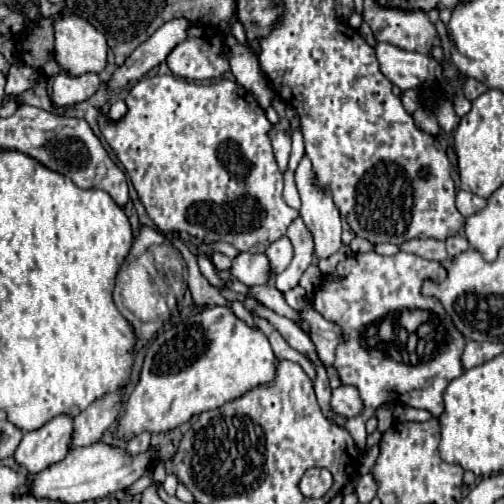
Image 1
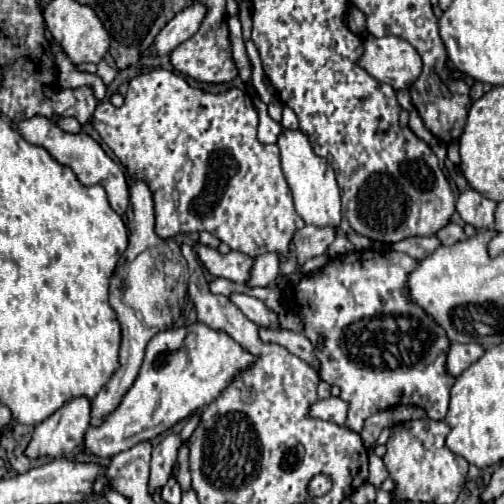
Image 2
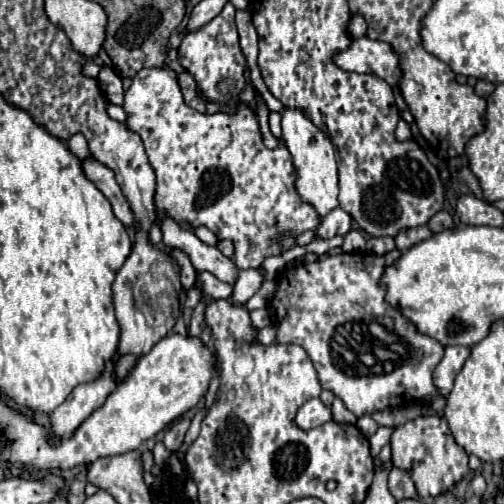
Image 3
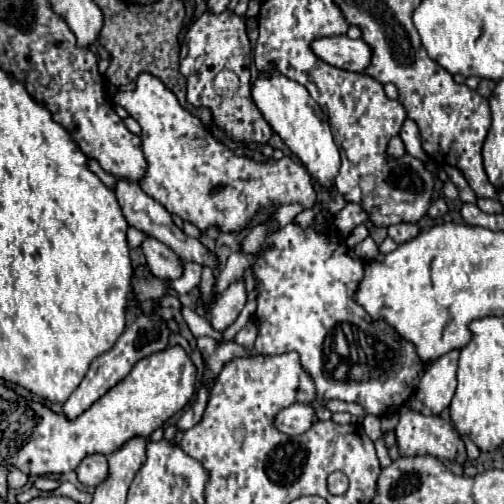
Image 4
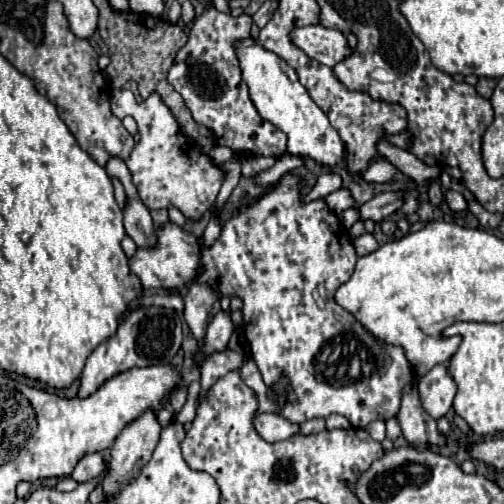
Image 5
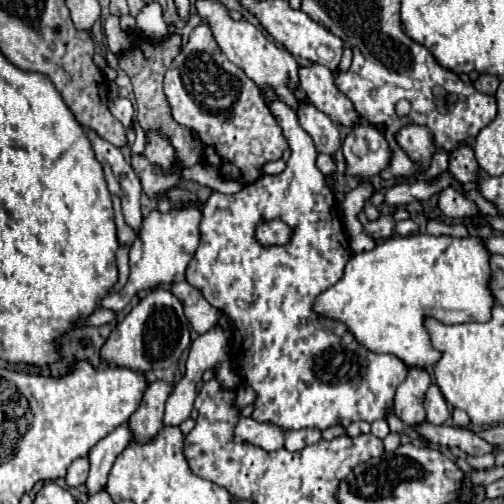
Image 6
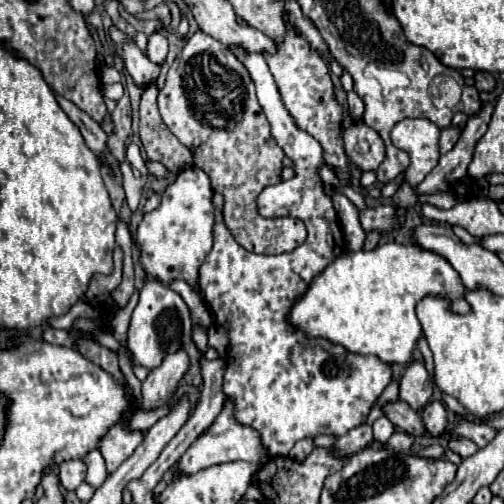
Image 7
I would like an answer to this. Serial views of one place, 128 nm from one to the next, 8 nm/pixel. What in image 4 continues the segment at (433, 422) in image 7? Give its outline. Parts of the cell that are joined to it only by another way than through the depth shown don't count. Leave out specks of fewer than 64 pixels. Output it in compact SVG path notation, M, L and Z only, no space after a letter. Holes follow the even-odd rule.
M452 350L426 368L418 390L408 402L414 412L420 412L424 416L438 416L444 408L448 408L456 390L458 356L460 350Z

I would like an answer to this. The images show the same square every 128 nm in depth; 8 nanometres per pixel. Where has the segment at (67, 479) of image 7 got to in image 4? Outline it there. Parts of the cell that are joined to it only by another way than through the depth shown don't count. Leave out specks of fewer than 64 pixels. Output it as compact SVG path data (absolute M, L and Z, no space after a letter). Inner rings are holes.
M92 454L86 456L80 466L78 466L78 480L88 486L88 488L96 488L98 484L102 484L108 478L108 460L102 454Z

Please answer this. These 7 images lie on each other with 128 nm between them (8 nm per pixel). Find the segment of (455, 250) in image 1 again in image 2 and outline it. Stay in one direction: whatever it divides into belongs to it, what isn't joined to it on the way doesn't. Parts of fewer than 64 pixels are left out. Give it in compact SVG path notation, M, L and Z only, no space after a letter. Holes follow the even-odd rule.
M450 222L446 228L442 228L436 236L440 238L442 244L456 244L456 242L468 238L468 236L464 234L464 230L462 230L458 224L454 224L454 222Z

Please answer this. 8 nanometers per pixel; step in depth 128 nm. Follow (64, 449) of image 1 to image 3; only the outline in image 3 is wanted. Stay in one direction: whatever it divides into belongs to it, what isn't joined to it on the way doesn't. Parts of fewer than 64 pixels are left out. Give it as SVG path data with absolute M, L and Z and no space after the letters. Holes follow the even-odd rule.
M112 360L106 364L102 376L90 384L76 386L72 394L52 412L52 434L54 438L70 438L74 430L94 412L98 410L108 394L116 388L116 382L112 378Z

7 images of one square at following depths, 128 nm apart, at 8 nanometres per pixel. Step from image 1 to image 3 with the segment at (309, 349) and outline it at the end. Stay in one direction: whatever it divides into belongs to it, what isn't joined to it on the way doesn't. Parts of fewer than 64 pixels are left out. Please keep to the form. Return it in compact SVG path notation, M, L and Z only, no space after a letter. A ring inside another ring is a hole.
M202 272L200 280L204 284L206 296L212 296L212 298L230 298L232 296L232 286L216 280L216 276L212 276L210 272Z

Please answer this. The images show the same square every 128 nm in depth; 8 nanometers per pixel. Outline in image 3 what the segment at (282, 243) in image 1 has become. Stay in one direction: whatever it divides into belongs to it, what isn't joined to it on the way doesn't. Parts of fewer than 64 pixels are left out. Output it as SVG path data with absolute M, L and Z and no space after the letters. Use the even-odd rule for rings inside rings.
M260 268L240 270L238 272L238 280L234 284L234 292L232 292L230 302L236 304L236 306L242 306L248 298L252 298L258 292L262 282L264 282L264 274L262 274Z

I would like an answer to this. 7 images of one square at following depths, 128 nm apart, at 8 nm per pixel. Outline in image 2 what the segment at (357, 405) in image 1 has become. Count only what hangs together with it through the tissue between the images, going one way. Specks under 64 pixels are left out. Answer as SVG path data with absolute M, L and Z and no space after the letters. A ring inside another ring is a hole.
M330 396L326 400L318 400L312 408L310 408L310 416L314 418L322 418L322 420L330 420L338 426L344 426L346 420L346 412L348 412L348 402L344 402L338 396Z

